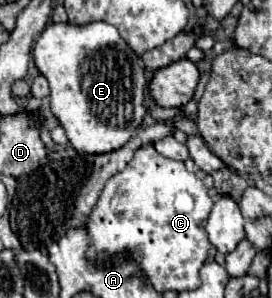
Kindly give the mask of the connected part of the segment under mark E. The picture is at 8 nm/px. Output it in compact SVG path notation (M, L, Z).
M102 21L86 23L86 25L52 23L42 31L38 41L34 43L32 55L34 55L34 63L38 71L50 83L52 113L64 127L68 141L78 153L98 155L98 153L120 149L124 143L128 143L128 139L134 135L134 131L140 127L146 115L144 91L146 91L148 79L144 73L142 59L128 47L128 43L124 43L116 27Z

